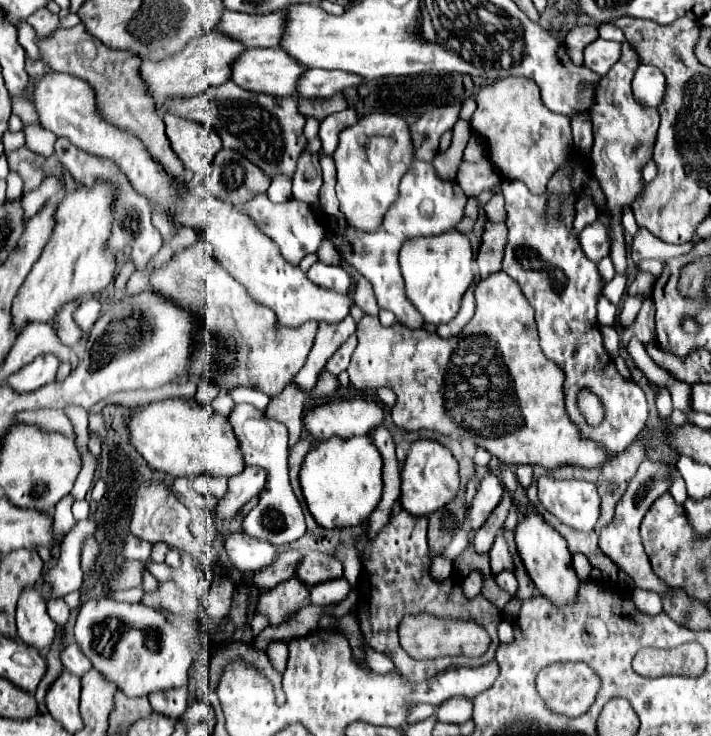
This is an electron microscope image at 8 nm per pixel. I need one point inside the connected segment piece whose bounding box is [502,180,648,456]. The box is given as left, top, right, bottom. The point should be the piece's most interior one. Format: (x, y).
(542, 255)

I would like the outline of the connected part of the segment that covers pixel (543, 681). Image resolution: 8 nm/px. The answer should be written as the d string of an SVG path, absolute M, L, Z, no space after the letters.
M556 662L556 664L546 666L538 674L536 688L538 688L540 696L544 698L546 706L550 706L552 710L566 714L570 718L576 718L576 716L584 714L590 708L590 704L594 702L596 692L600 688L600 680L584 662Z

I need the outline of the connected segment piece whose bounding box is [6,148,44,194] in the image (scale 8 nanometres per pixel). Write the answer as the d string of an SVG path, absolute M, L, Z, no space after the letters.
M20 148L20 150L14 150L14 152L6 152L8 156L8 164L10 164L10 170L16 170L22 180L24 180L24 192L32 192L36 190L42 180L44 180L44 174L42 170L38 170L38 162L42 162L42 154L36 154L28 148Z

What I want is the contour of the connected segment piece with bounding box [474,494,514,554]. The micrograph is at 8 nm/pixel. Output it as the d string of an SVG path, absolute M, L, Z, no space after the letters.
M508 494L502 496L502 502L498 508L494 508L494 512L490 514L490 518L482 524L482 528L476 532L474 536L474 548L478 554L488 554L488 550L492 548L492 542L496 538L496 532L500 530L500 526L504 524L510 508L512 508L512 498Z

